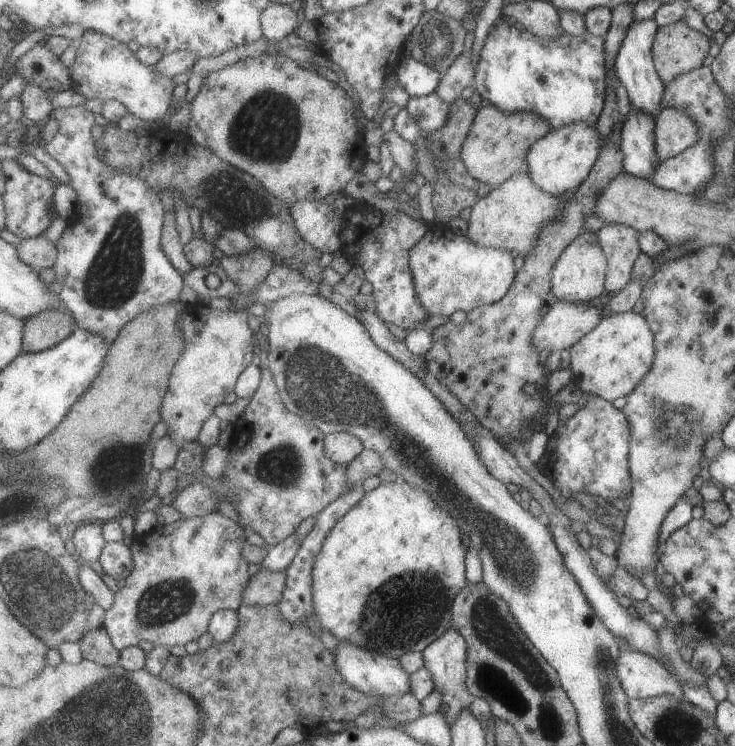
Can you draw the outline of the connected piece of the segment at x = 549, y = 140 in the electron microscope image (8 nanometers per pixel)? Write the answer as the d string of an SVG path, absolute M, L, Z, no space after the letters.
M571 123L552 129L529 148L526 155L528 173L540 190L562 199L564 192L574 192L585 181L598 160L600 149L601 138L598 129L590 123Z

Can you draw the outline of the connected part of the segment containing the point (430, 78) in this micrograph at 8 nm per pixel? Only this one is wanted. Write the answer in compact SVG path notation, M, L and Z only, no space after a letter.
M405 56L396 73L403 87L413 97L434 93L437 86L441 84L442 73L416 60L413 56Z

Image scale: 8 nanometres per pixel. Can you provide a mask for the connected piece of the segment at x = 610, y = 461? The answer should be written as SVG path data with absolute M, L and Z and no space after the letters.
M586 395L588 402L559 428L559 445L551 454L545 466L544 474L549 477L555 485L569 498L571 493L585 492L592 496L602 496L607 500L618 500L623 498L628 501L632 492L631 474L629 471L629 427L624 422L624 411L616 409L611 402Z

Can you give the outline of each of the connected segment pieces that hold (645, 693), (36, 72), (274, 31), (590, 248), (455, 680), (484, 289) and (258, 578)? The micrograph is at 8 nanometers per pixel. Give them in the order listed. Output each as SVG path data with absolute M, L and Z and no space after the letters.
M638 650L621 652L617 675L630 699L670 695L685 700L681 682L656 657Z
M44 42L37 43L16 62L11 76L17 70L26 82L43 86L46 90L61 93L75 86L69 66Z
M272 2L263 14L265 36L276 42L282 41L296 33L303 20L302 14L291 5Z
M586 229L582 230L562 251L560 258L552 269L551 285L556 298L571 303L600 301L606 295L607 261L607 256L600 246L598 234Z
M453 626L448 629L440 638L437 638L428 648L422 652L424 667L431 674L435 689L441 692L440 710L446 722L451 725L463 710L469 708L474 700L473 693L468 687L468 646L464 636L455 631Z
M435 222L411 250L415 288L428 316L448 316L456 311L469 313L479 306L504 298L514 284L516 268L510 251L481 247L467 235L455 234L449 225Z
M266 566L252 577L250 586L246 589L245 604L253 607L258 605L281 604L284 600L289 572L273 571Z

